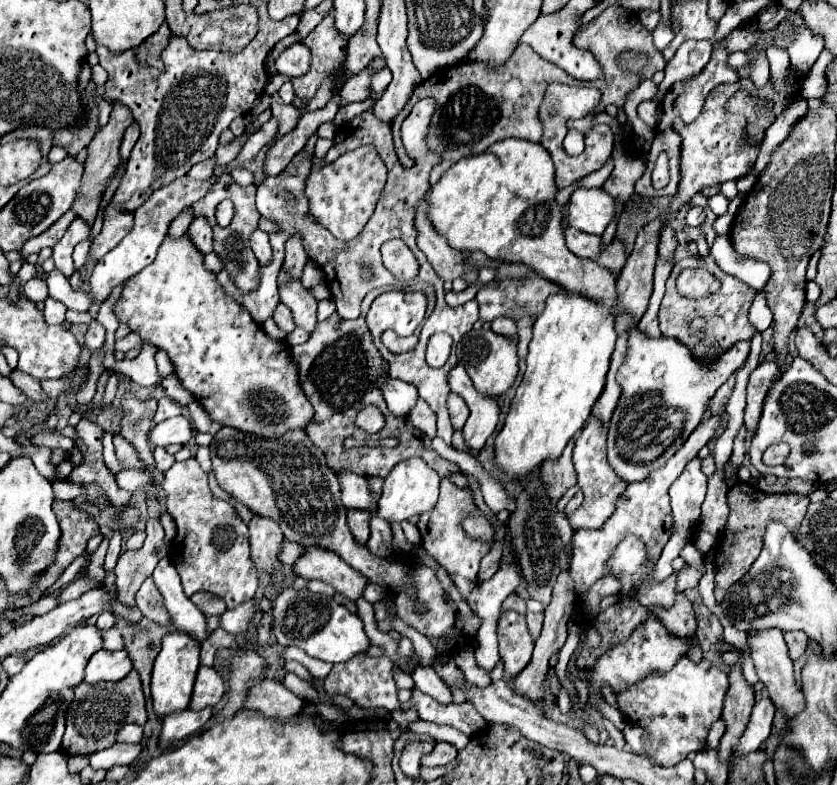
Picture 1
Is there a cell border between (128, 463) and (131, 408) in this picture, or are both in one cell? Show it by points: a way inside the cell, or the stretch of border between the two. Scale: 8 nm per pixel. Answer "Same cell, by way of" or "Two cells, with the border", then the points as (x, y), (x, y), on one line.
Two cells, with the border (120, 433), (128, 442), (131, 442), (136, 447), (140, 458), (145, 460), (147, 465)

